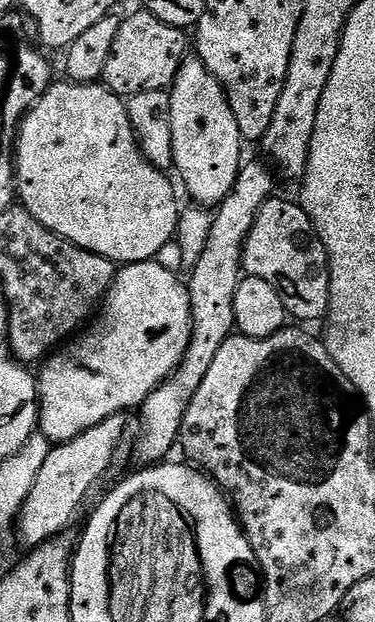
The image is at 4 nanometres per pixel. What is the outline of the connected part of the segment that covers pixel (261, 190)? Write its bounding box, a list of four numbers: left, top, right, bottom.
[135,161,277,465]

